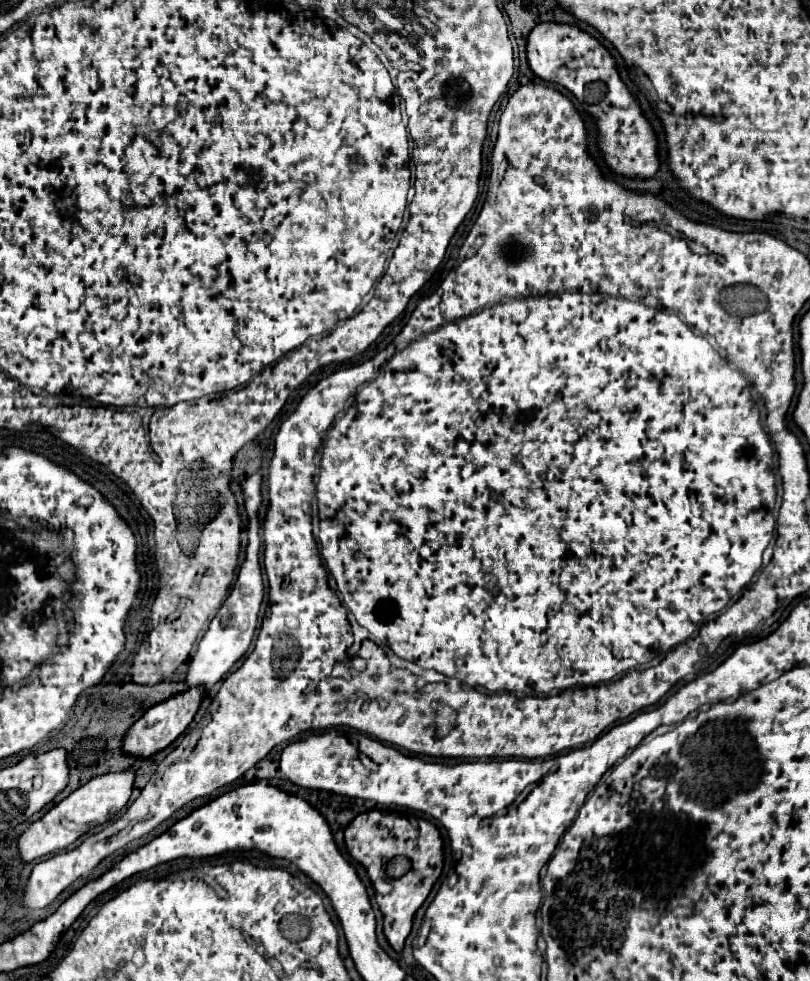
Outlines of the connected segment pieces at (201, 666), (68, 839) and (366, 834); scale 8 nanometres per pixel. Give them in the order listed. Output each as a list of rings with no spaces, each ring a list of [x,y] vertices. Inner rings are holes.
[[[256,472],[252,474],[246,484],[244,484],[244,504],[246,504],[246,512],[248,512],[248,548],[246,548],[246,560],[240,566],[238,572],[238,580],[230,592],[230,596],[226,598],[226,602],[222,604],[222,608],[218,610],[218,614],[214,616],[214,620],[210,622],[204,638],[198,644],[196,654],[190,660],[190,668],[188,668],[188,676],[186,682],[188,686],[206,686],[212,688],[218,680],[222,680],[222,676],[234,666],[234,662],[248,650],[252,636],[256,632],[256,620],[258,620],[258,612],[260,612],[260,604],[264,598],[264,580],[262,580],[262,568],[260,568],[260,522],[258,522],[258,510],[262,504],[262,474]]]
[[[134,770],[106,772],[100,776],[94,776],[84,786],[74,790],[68,798],[64,798],[60,804],[56,804],[40,820],[30,824],[26,828],[26,832],[20,836],[18,848],[20,848],[22,860],[30,862],[40,856],[46,856],[46,854],[52,854],[58,850],[66,850],[68,846],[72,846],[78,838],[82,838],[90,830],[106,824],[110,820],[110,816],[114,816],[116,812],[120,812],[128,804],[130,794],[134,790],[134,780],[136,780]]]
[[[370,810],[356,816],[348,828],[344,830],[344,842],[348,854],[360,862],[368,872],[378,872],[378,852],[390,852],[394,856],[408,856],[412,862],[412,870],[398,880],[392,880],[394,890],[386,896],[378,896],[376,902],[384,916],[384,936],[396,952],[402,952],[404,940],[412,930],[412,918],[416,910],[422,906],[426,896],[430,894],[434,882],[442,872],[442,838],[434,824],[424,818],[416,818],[412,814],[394,814],[382,810]]]

